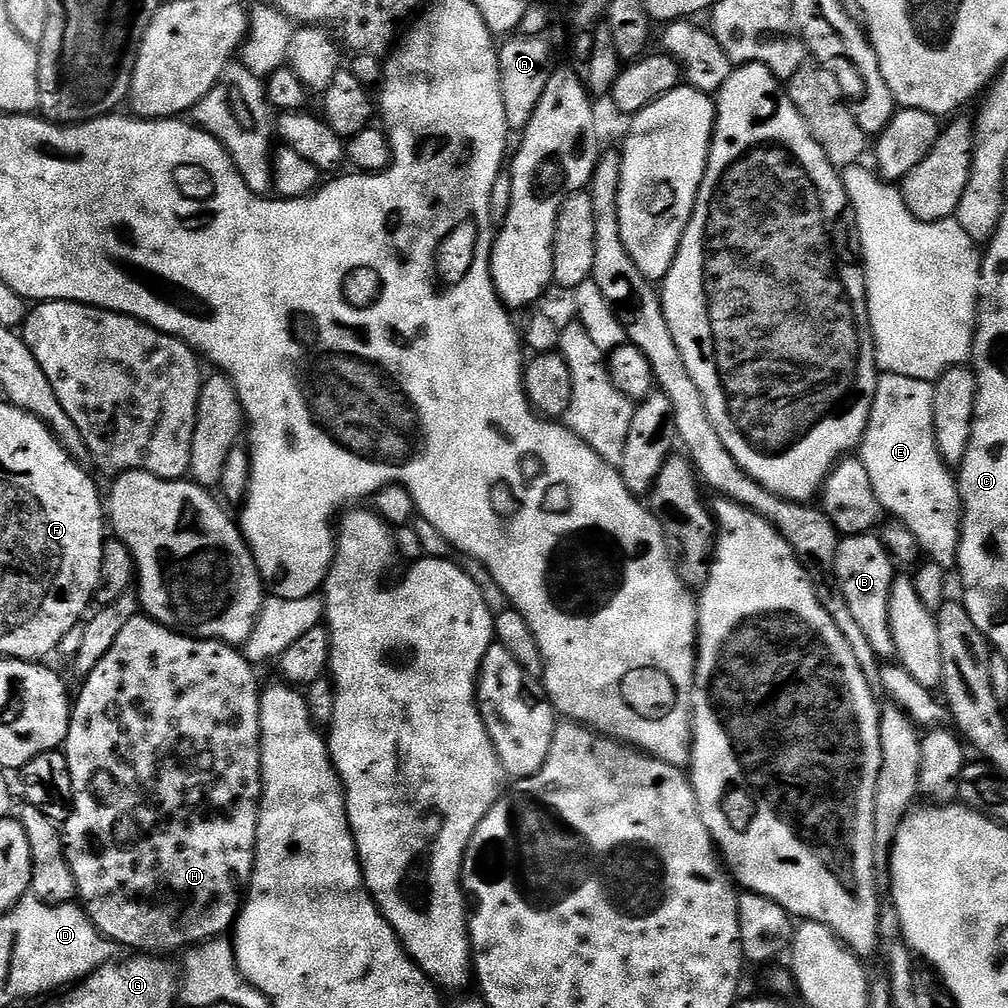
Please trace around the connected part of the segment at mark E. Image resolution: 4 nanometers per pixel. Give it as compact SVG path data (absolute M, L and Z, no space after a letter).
M884 372L876 382L876 397L868 425L864 431L862 452L866 457L866 474L870 474L870 486L874 486L874 494L878 494L881 509L891 519L901 520L918 538L921 553L931 563L945 570L955 569L958 564L960 548L960 486L953 469L943 463L938 450L938 442L934 434L934 394L933 381L906 378L902 374Z

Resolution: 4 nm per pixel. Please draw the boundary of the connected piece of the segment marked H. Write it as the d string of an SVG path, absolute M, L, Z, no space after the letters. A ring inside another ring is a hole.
M137 614L122 629L122 634L118 634L114 646L106 650L106 658L94 666L90 675L83 677L80 688L80 697L75 697L72 704L72 717L68 723L68 736L65 738L62 751L70 766L70 778L72 779L72 813L70 818L62 825L62 835L64 838L64 856L68 859L70 870L74 874L76 883L76 894L84 912L92 919L92 925L113 940L118 946L123 946L128 950L135 950L140 954L168 954L164 952L176 952L187 950L195 945L204 943L205 940L215 940L223 937L224 932L233 927L246 895L246 889L252 880L252 867L256 861L256 827L260 817L260 693L261 685L256 685L256 676L253 665L242 655L233 645L224 644L220 640L198 640L195 636L185 636L182 632L173 632L171 628L165 628L163 624L156 623L155 620L144 614Z

